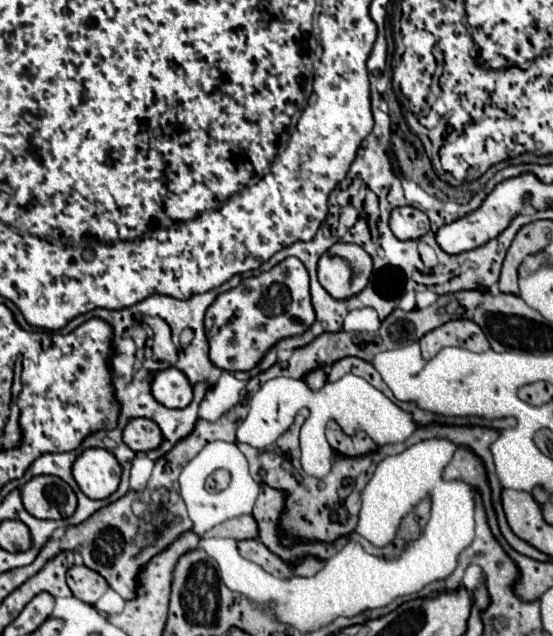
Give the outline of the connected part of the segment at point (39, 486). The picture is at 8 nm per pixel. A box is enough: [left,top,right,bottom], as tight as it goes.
[20,476,76,520]

